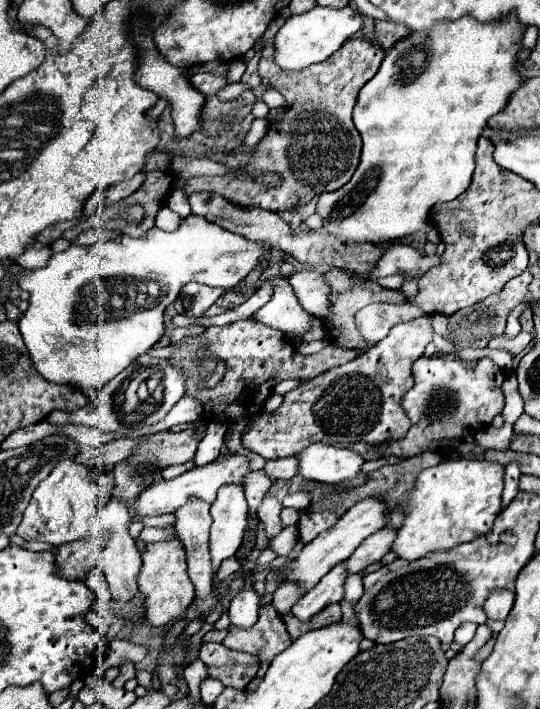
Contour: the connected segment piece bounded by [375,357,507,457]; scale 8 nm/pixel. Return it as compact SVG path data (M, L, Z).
M419 357L413 363L413 377L415 385L403 397L403 409L411 419L411 429L407 437L401 441L377 445L375 451L383 451L385 455L413 457L427 449L439 451L439 443L443 451L447 447L445 443L463 439L463 433L443 433L443 431L449 431L449 427L481 429L485 425L491 425L493 417L501 415L505 407L505 395L501 391L501 385L507 379L507 373L489 357L479 359L477 367L471 371L465 371L459 365L459 361L449 361L443 357L439 359Z

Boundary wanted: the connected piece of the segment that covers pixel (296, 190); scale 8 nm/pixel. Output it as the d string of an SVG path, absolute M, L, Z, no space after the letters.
M279 15L263 35L259 75L267 77L271 85L285 95L289 107L283 121L269 123L269 131L257 145L257 153L245 171L275 171L285 179L285 183L281 187L265 187L259 181L239 179L231 175L193 177L187 181L187 195L193 191L211 191L243 207L285 211L309 201L315 197L315 191L337 191L353 177L353 171L359 165L361 137L351 121L351 111L355 107L359 89L377 75L385 51L365 39L351 39L323 63L309 65L301 71L285 71L273 63L273 51L269 49L269 41L273 41L273 35L281 23L285 23L285 19Z

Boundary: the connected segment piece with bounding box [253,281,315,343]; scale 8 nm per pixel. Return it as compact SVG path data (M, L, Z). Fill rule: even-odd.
M275 281L275 293L267 305L253 313L263 325L269 325L285 335L291 343L301 341L301 337L311 331L313 315L309 315L293 295L293 287L287 281Z

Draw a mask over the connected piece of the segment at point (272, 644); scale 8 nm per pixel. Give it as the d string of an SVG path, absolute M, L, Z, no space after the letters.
M267 603L267 605L261 605L259 619L253 627L241 629L241 627L231 625L223 645L229 649L257 655L261 659L261 667L259 667L255 679L247 685L247 691L253 691L257 687L257 681L263 679L273 657L291 645L291 637L285 629L283 621L279 619L277 611L271 607L271 603Z

